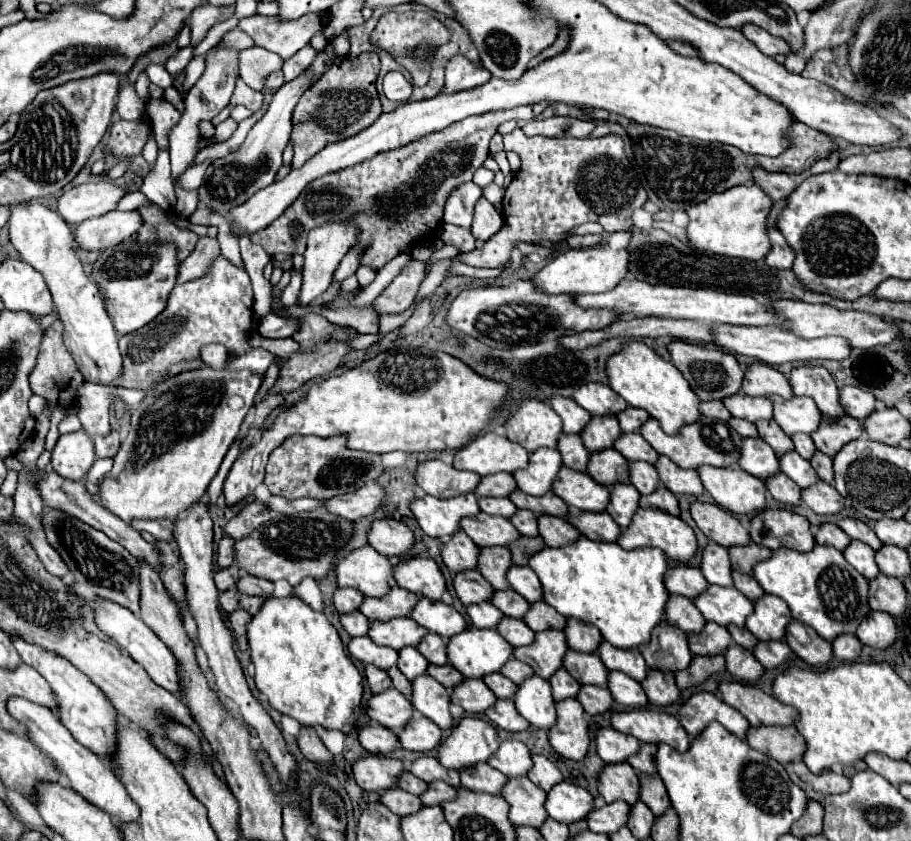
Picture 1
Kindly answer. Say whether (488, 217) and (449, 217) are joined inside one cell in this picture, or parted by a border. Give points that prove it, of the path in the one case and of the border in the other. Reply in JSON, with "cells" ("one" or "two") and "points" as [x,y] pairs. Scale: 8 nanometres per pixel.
{"cells":"two","points":[[471,228],[475,205],[477,204],[477,201],[480,200],[480,198],[483,196]]}

